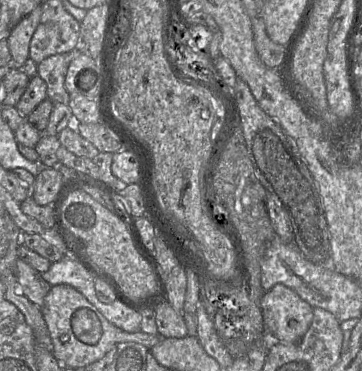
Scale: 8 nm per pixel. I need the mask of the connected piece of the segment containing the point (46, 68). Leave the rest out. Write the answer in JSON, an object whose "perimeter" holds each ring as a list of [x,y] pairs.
{"perimeter":[[[75,48],[70,52],[56,54],[45,58],[37,64],[37,76],[47,85],[47,99],[53,103],[68,105],[70,94],[65,88],[64,81],[70,62],[84,50]]]}

